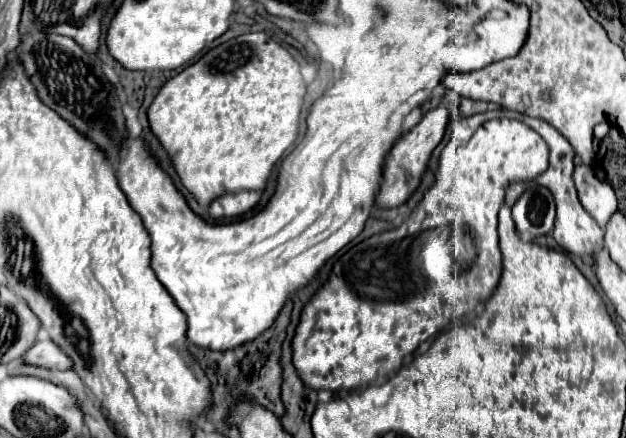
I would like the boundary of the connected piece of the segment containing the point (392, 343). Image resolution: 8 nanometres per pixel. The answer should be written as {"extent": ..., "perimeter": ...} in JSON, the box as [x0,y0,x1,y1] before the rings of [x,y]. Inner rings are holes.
{"extent":[293,119,547,392],"perimeter":[[[491,119],[469,137],[465,137],[461,127],[456,127],[456,130],[456,135],[451,135],[441,152],[435,173],[437,183],[427,191],[427,201],[421,201],[411,211],[407,223],[399,229],[373,235],[349,249],[335,263],[329,281],[305,305],[293,339],[293,365],[311,389],[332,392],[355,389],[397,371],[403,357],[413,353],[419,343],[447,327],[453,319],[461,319],[473,312],[479,303],[485,303],[493,295],[503,269],[497,213],[505,197],[505,187],[513,181],[533,181],[537,173],[543,173],[543,169],[547,169],[547,145],[531,127],[515,119]],[[425,239],[439,241],[439,245],[443,245],[443,257],[447,257],[447,269],[427,269],[427,273],[435,273],[435,279],[427,277],[423,271],[421,251],[425,247]]]}

